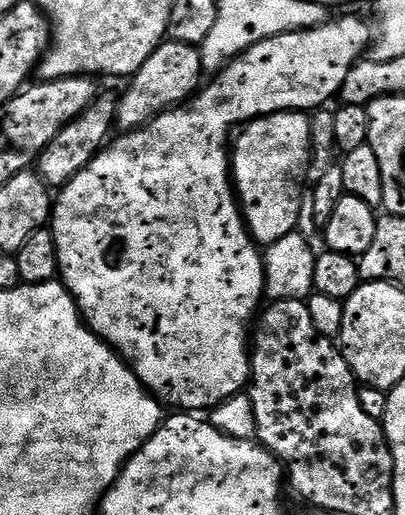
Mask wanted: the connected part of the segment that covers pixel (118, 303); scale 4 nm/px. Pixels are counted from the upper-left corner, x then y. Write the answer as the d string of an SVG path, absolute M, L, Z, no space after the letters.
M339 18L336 22L328 20L322 26L315 26L311 30L294 30L288 34L278 34L261 40L250 46L243 54L230 59L223 69L212 77L215 79L211 83L208 81L194 97L184 102L181 108L164 110L139 129L120 133L119 139L116 137L110 144L104 145L94 160L88 166L81 168L58 191L51 207L49 223L51 235L57 244L58 277L74 298L83 321L87 323L87 329L103 339L126 362L127 367L141 380L144 388L150 390L164 407L175 406L171 408L178 408L183 412L203 412L199 410L210 412L234 394L240 393L251 381L249 327L260 309L259 301L264 301L265 298L263 254L252 238L247 223L243 221L243 212L239 208L237 195L233 189L229 153L229 139L233 131L255 118L263 118L266 114L278 114L280 110L326 107L330 103L327 101L340 93L347 74L364 57L372 42L373 30L359 18Z

